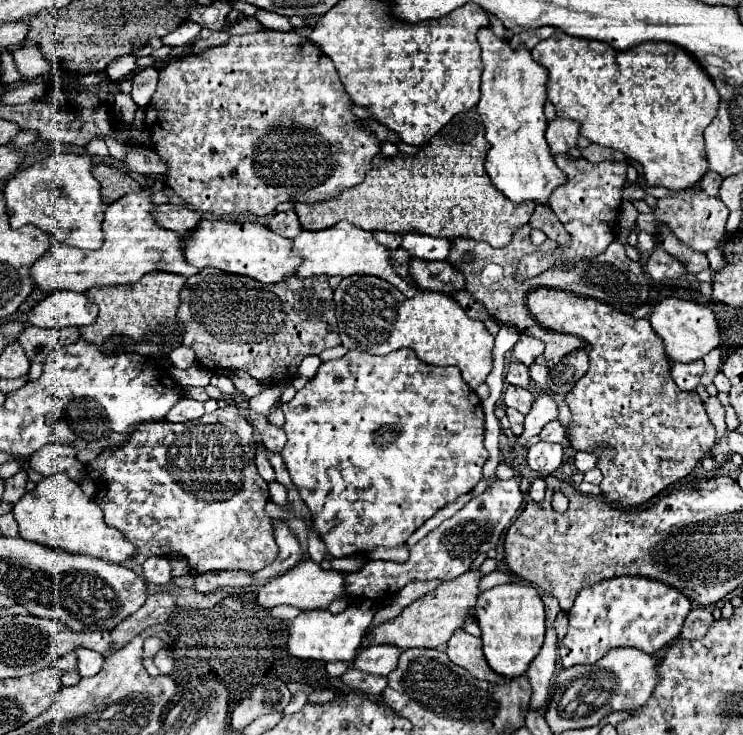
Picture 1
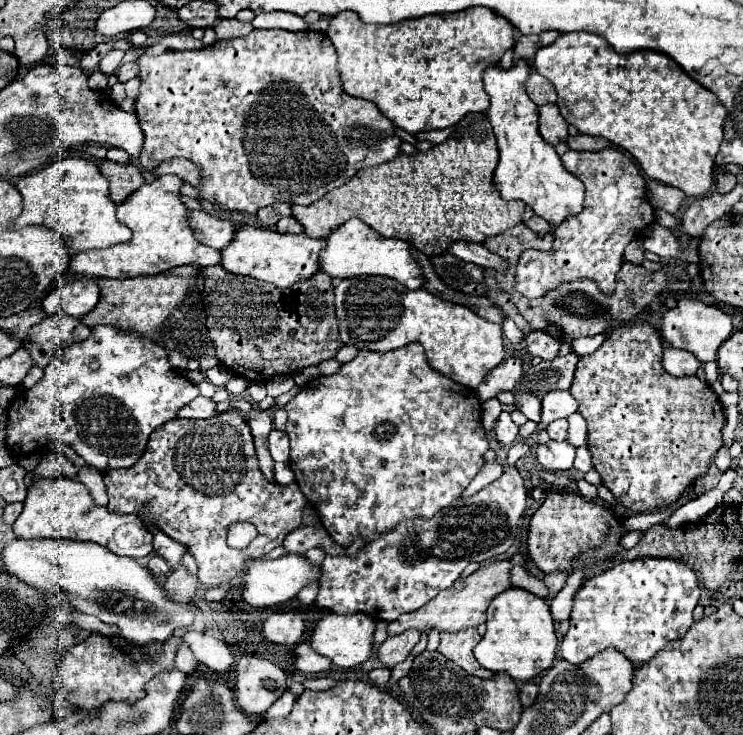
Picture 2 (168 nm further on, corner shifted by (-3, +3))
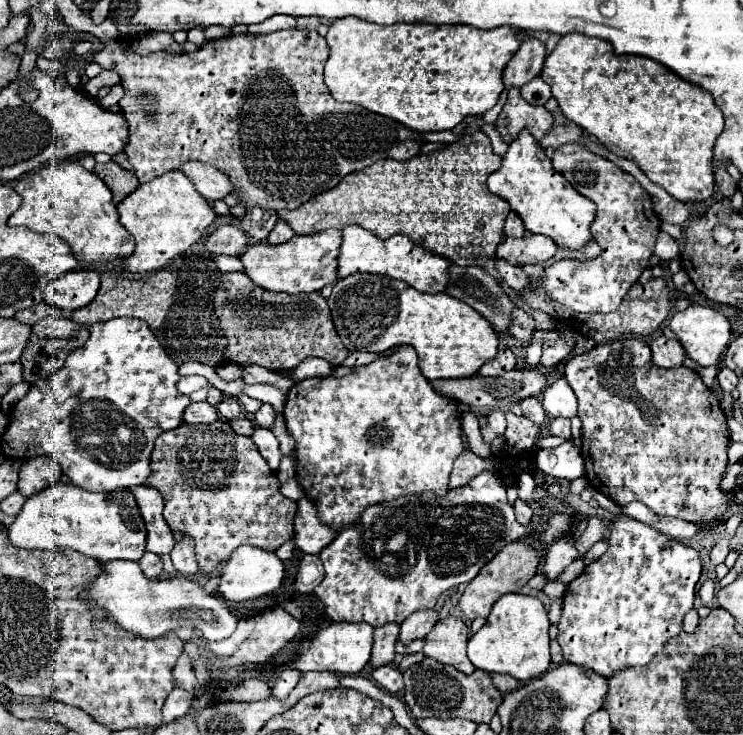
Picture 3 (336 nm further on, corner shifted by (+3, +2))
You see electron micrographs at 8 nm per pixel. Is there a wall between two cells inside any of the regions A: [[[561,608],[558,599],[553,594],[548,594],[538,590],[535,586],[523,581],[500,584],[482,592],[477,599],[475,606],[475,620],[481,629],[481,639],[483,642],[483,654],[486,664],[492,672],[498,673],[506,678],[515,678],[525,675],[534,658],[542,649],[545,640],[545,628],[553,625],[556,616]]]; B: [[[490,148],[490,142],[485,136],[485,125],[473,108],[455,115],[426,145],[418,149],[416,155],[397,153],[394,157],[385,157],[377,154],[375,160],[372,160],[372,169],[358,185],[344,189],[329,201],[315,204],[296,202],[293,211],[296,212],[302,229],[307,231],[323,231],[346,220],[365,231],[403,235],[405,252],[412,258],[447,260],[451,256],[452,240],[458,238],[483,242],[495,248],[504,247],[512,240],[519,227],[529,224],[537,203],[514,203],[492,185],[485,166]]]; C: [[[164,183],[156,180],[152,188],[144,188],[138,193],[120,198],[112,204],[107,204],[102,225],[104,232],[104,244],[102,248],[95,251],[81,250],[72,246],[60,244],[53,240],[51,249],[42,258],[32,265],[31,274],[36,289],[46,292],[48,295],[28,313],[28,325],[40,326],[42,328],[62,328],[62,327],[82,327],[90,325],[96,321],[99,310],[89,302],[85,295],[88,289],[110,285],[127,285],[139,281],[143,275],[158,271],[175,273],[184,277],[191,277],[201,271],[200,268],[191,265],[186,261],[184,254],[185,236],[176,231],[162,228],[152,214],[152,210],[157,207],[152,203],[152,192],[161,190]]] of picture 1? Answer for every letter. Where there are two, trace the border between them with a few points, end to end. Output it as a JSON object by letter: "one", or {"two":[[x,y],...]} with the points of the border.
{"A":{"two":[[541,593],[540,597],[545,614],[544,624],[546,626]]},"B":{"two":[[403,235],[407,232],[415,232],[445,237],[451,240]]},"C":{"two":[[84,293],[76,290],[57,289],[48,294]]}}

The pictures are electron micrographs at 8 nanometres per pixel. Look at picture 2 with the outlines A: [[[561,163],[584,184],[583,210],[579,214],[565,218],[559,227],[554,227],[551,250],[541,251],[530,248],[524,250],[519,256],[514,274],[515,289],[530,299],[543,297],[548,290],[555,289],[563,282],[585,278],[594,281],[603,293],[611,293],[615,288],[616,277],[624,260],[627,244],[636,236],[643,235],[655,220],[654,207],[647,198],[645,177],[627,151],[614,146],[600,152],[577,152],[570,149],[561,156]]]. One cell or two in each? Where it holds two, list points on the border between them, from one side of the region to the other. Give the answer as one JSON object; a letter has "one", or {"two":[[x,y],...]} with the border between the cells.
{"A":"one"}

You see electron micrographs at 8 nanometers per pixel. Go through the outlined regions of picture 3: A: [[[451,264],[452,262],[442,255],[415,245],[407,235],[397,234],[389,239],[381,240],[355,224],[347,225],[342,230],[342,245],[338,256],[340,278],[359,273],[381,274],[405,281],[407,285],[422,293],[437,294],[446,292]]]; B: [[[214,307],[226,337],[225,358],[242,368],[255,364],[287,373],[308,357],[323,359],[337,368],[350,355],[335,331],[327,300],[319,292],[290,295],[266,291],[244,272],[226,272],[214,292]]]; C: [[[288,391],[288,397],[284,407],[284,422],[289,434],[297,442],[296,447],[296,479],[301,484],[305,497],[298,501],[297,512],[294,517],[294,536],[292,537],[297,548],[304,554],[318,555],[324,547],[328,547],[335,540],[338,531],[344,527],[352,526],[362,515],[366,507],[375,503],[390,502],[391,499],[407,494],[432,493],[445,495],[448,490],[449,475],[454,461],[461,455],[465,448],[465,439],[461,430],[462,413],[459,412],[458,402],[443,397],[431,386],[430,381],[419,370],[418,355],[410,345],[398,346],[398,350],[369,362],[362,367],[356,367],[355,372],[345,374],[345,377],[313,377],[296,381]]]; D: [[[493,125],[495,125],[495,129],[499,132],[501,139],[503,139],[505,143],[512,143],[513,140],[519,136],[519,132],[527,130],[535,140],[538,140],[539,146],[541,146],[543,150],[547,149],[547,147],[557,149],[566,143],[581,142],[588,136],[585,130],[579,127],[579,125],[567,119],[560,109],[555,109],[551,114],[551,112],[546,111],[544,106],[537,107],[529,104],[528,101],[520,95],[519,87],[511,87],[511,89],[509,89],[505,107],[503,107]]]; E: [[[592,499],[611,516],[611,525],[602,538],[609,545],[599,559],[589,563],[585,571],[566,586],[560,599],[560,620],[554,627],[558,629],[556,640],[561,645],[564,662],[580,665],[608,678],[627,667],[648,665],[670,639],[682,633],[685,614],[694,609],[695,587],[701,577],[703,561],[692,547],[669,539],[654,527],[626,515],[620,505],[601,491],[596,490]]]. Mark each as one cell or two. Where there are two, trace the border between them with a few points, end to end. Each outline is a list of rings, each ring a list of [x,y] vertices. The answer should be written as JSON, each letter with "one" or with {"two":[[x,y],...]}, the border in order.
{"A":"one","B":"one","C":{"two":[[306,495],[315,504],[318,516],[336,533]]},"D":{"two":[[552,113],[552,124],[547,132],[537,139]]},"E":"one"}

